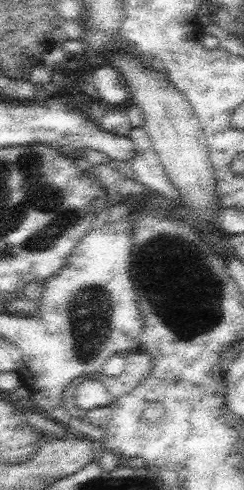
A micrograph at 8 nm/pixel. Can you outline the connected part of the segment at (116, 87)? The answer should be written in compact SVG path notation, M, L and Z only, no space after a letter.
M100 65L90 73L90 82L95 87L95 94L101 97L104 106L111 104L129 104L130 92L125 79L120 78L114 65Z

